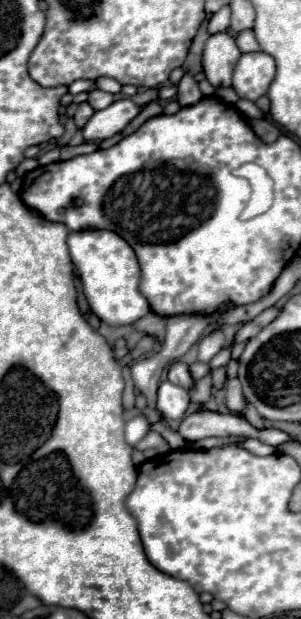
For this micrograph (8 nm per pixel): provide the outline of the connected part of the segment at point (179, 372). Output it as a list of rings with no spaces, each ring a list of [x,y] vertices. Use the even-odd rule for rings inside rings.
[[[176,362],[176,364],[170,366],[168,380],[182,386],[182,388],[186,388],[186,390],[190,390],[194,386],[194,378],[192,378],[192,374],[188,370],[188,364],[182,364],[182,362]]]

